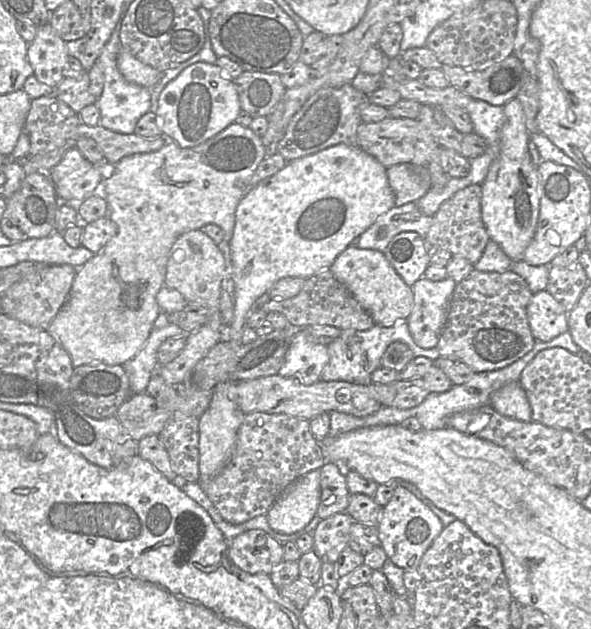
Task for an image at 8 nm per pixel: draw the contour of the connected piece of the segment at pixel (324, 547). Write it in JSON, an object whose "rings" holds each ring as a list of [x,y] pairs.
{"rings":[[[346,512],[322,519],[312,533],[313,551],[323,563],[335,563],[348,546],[353,519]]]}

